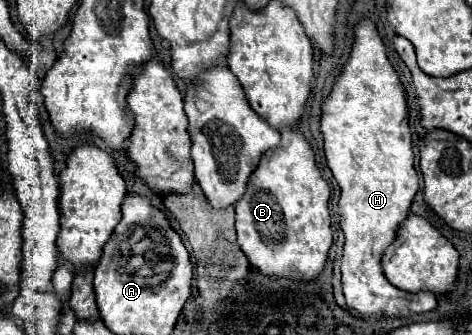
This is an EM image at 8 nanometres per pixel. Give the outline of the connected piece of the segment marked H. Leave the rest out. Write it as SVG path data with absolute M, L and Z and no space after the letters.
M369 19L359 21L355 31L355 43L351 49L351 57L345 63L333 91L323 103L321 115L321 133L325 139L325 157L327 165L341 187L339 197L339 215L341 215L341 229L345 233L345 249L341 259L341 273L343 273L343 295L345 303L361 315L371 313L385 313L389 317L409 317L415 313L425 313L435 309L437 299L429 291L421 293L407 293L391 285L381 269L381 257L385 249L393 243L397 227L409 217L411 201L419 189L417 173L413 167L413 151L411 151L411 131L407 125L407 101L403 85L391 67L385 45L375 29L375 23Z

